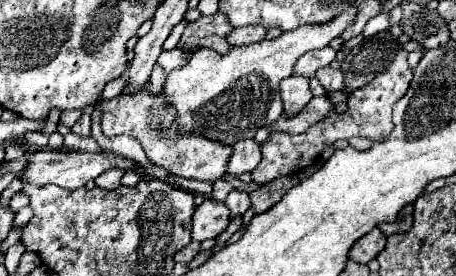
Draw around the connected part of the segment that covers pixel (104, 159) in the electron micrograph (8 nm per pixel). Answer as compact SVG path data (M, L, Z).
M41 149L29 155L29 161L23 169L21 179L25 183L31 183L35 187L43 187L43 185L59 185L63 189L79 189L85 187L87 181L97 179L103 171L107 169L135 169L135 161L131 159L123 159L117 153L81 153L81 151L69 151L69 149L61 149L61 151L53 151L53 149Z

